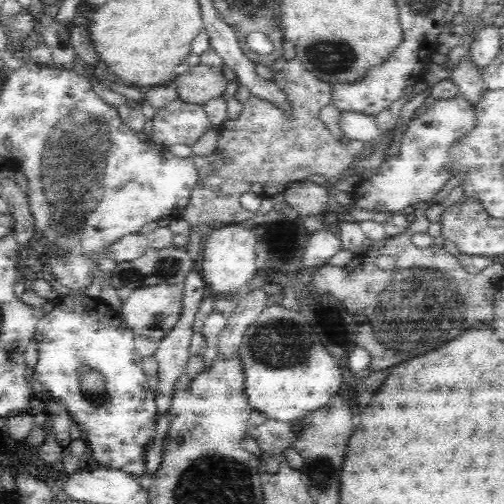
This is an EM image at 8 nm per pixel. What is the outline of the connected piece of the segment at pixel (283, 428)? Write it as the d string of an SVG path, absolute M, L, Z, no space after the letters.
M268 419L257 427L249 426L247 434L256 440L261 453L270 456L284 454L298 437L298 431L291 423Z

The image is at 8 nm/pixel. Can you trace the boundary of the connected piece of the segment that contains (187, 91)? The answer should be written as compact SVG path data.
M199 64L178 75L174 80L174 87L179 99L184 102L206 104L212 98L224 94L228 80L221 68Z

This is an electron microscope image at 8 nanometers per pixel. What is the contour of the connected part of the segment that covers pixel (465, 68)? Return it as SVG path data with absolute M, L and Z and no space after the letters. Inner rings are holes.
M471 62L460 63L451 73L450 79L457 86L460 97L474 108L479 107L487 86L484 84L481 72L472 66Z

